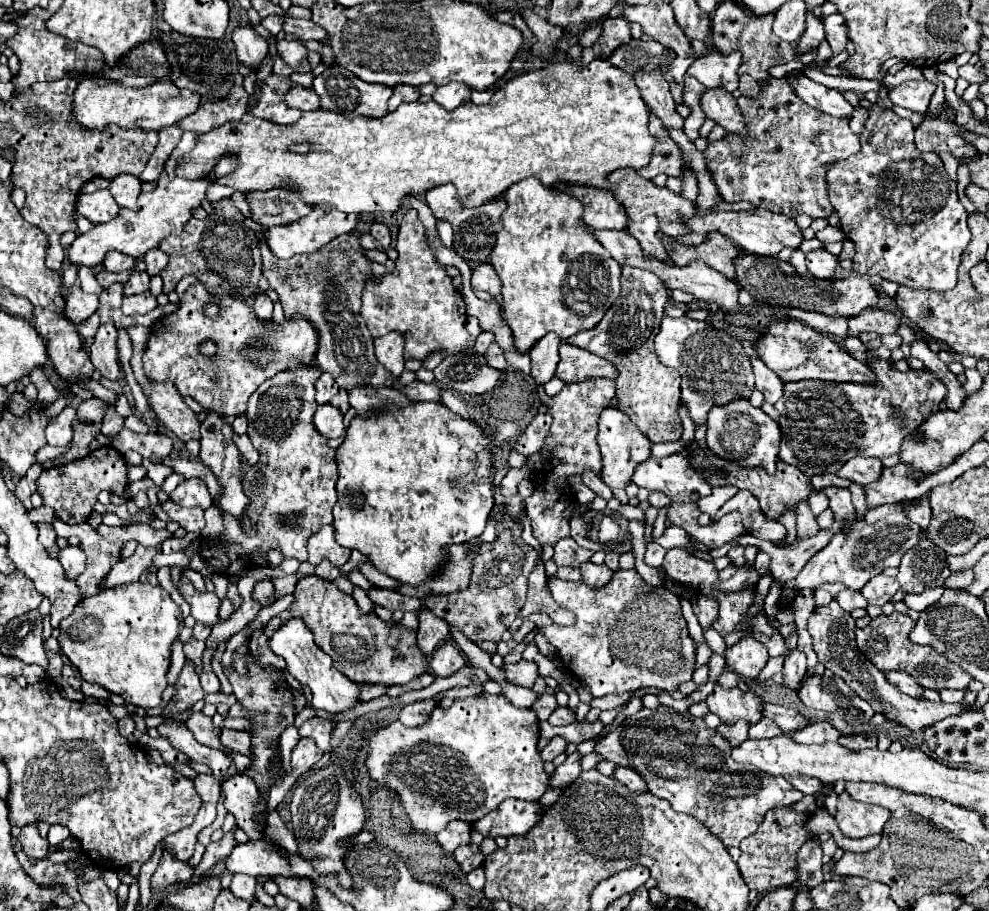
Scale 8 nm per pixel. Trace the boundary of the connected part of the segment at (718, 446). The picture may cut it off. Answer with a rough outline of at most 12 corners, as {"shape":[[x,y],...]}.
{"shape":[[748,400],[710,410],[708,448],[776,472],[780,426]]}

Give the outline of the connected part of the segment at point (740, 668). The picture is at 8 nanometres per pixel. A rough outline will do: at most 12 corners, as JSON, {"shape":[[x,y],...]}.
{"shape":[[754,638],[726,648],[726,666],[754,680],[768,662],[768,650]]}

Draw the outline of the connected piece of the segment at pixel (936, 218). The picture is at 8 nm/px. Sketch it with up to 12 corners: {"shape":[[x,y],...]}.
{"shape":[[910,120],[826,164],[862,276],[956,286],[968,212]]}

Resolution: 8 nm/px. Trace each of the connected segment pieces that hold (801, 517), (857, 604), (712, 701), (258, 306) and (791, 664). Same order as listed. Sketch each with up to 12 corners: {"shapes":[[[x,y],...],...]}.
{"shapes":[[[806,502],[796,510],[796,534],[814,536],[816,516]],[[840,592],[836,596],[844,610],[866,608],[860,592]],[[716,684],[706,698],[724,724],[762,720],[764,702],[754,692]],[[264,292],[254,296],[254,312],[262,320],[272,318],[272,300]],[[798,650],[784,660],[784,688],[798,690],[806,676],[806,656]]]}

